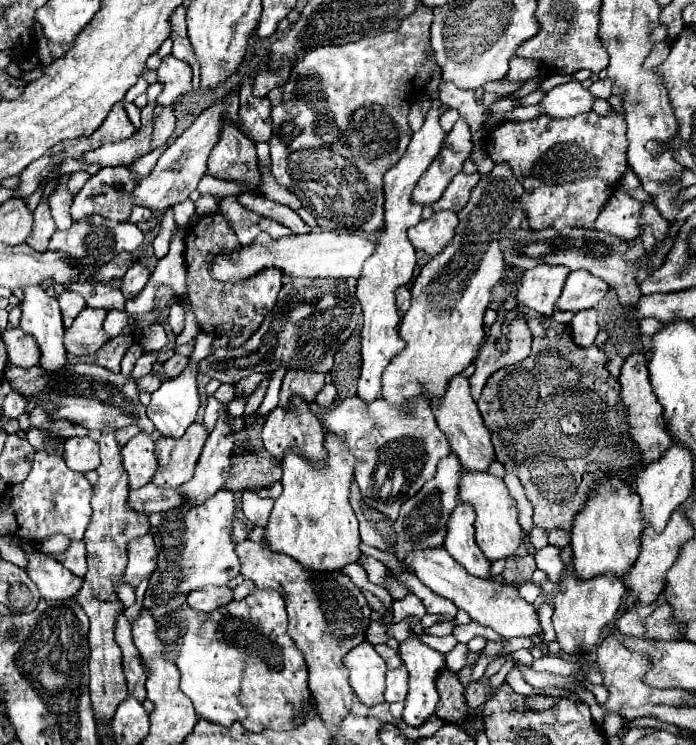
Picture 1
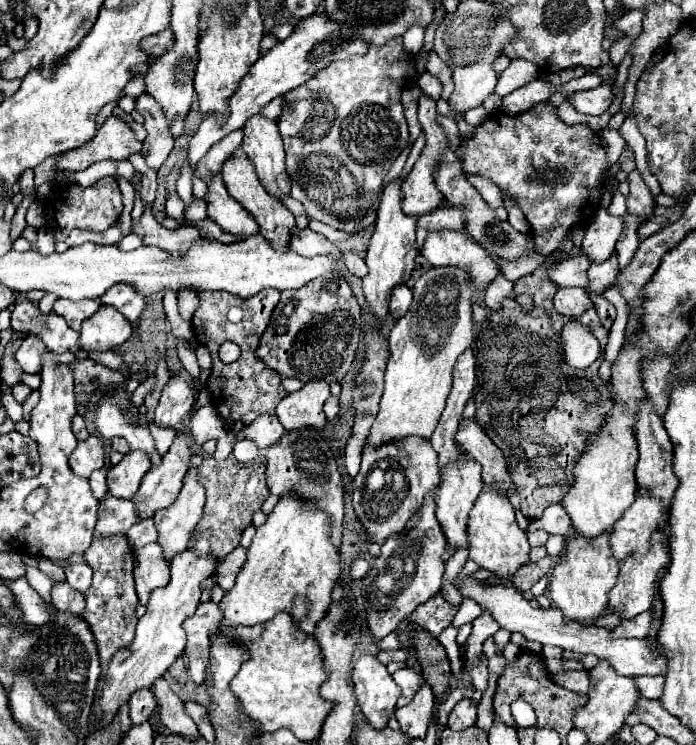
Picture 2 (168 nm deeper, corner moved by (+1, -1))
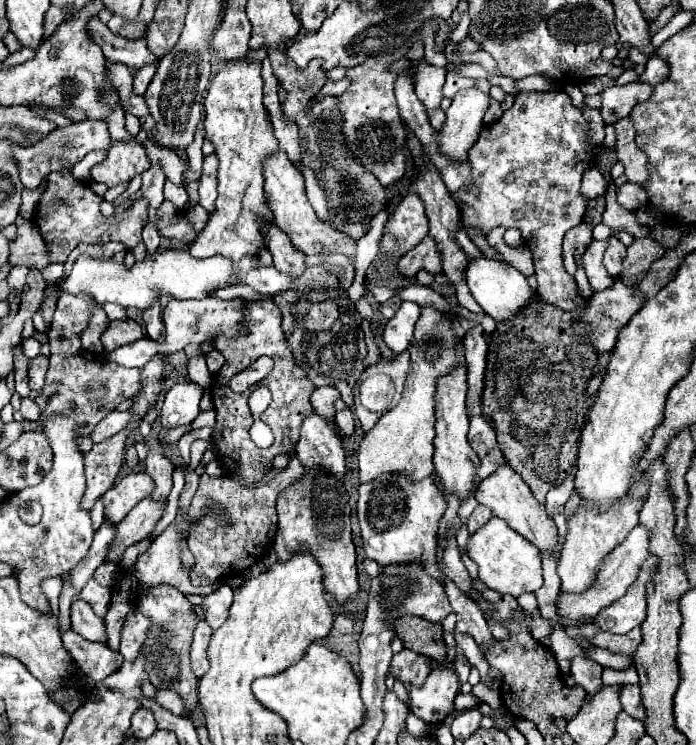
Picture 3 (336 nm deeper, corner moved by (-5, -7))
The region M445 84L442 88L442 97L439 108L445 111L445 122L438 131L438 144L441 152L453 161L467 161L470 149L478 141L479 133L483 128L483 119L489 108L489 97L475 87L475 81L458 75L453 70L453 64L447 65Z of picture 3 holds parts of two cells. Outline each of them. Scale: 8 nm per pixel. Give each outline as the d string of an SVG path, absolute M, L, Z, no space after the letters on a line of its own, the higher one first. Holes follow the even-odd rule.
M449 63L447 65L447 74L445 78L445 84L442 88L442 97L439 108L446 111L451 105L452 98L462 89L469 89L475 87L475 81L470 78L465 78L465 76L458 75L455 70L453 70L453 64Z
M477 87L456 92L445 111L445 122L438 131L441 152L453 161L467 161L470 149L478 141L489 97Z

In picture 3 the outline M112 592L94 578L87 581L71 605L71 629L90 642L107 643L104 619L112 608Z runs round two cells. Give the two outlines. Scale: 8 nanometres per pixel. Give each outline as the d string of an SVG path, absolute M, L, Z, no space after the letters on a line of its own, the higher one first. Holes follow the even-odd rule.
M91 578L82 591L77 593L77 599L85 600L98 618L105 619L109 609L112 608L112 592L113 589L101 586L94 578Z
M76 599L71 605L71 629L90 642L107 643L104 619L98 618L85 600Z

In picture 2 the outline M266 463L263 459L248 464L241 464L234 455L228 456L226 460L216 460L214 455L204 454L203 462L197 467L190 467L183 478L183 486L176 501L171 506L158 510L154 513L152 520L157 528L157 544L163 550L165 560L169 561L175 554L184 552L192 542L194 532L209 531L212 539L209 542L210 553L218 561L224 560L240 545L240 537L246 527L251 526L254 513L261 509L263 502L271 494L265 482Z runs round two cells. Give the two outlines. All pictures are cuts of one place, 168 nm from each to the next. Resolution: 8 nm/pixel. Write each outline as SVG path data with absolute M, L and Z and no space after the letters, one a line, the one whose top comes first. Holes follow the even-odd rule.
M204 454L203 462L197 466L198 473L201 476L201 484L206 490L206 502L203 509L203 516L198 522L195 532L209 531L212 539L209 542L210 553L218 561L224 560L225 556L230 554L240 545L240 537L246 527L251 526L254 513L261 509L263 502L271 494L265 482L266 463L263 459L248 464L241 464L234 455L228 456L226 460L216 460L214 455Z
M190 467L188 473L183 478L183 486L176 501L171 506L158 510L154 513L152 520L157 528L157 544L163 550L165 560L169 561L175 554L184 552L192 542L192 535L196 526L203 516L203 509L206 502L206 490L201 484L201 476L197 467Z

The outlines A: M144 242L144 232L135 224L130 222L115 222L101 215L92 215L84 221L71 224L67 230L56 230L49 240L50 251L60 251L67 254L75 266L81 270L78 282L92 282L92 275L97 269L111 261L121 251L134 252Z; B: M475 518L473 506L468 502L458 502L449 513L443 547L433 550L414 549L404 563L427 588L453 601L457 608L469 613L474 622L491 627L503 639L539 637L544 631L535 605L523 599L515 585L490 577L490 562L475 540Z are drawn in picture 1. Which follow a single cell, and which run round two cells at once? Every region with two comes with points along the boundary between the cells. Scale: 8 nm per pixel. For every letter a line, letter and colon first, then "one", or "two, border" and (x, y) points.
A: one
B: two, border (443, 546), (448, 554), (470, 574), (485, 578), (490, 577)

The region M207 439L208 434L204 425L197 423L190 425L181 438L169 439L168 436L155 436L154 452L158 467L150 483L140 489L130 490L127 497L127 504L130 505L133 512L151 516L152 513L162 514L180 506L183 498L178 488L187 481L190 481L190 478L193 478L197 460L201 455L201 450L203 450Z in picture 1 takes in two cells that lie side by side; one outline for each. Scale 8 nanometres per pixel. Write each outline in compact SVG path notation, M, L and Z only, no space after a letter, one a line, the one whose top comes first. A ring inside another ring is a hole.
M197 423L190 425L181 438L155 436L154 452L158 467L151 483L165 489L178 489L190 481L207 439L204 425Z
M151 482L140 489L130 490L127 499L133 512L145 516L169 512L180 506L183 500L178 489L165 489Z

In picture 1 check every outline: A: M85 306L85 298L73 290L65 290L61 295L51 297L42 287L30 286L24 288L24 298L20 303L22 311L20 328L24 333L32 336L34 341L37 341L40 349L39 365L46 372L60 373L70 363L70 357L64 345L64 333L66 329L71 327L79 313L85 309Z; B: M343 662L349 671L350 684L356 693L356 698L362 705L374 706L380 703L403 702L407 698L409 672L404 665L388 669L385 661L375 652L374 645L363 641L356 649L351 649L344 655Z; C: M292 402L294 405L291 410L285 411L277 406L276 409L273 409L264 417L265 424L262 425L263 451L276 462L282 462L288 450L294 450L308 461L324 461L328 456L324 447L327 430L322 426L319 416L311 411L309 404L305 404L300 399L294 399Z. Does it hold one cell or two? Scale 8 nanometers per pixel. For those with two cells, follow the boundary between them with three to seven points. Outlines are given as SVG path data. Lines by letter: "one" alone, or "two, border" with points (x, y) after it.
A: two, border (56, 297), (60, 308), (62, 324), (65, 329)
B: two, border (388, 669), (385, 674), (385, 688), (383, 691), (385, 701)
C: one

